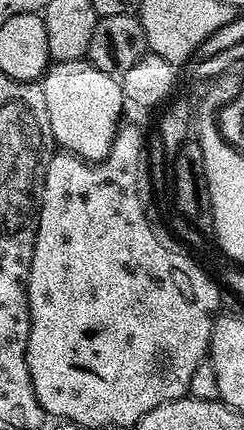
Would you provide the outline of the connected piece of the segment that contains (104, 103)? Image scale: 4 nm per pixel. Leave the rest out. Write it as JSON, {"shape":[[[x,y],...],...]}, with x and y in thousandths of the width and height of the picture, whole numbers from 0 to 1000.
{"shape":[[[213,144],[176,184],[180,221],[189,223],[189,260],[205,260],[205,298],[225,337],[250,351],[316,358],[352,377],[410,377],[451,353],[475,307],[500,291],[492,272],[508,265],[516,230],[504,198],[463,174],[385,158],[373,144]]]}

